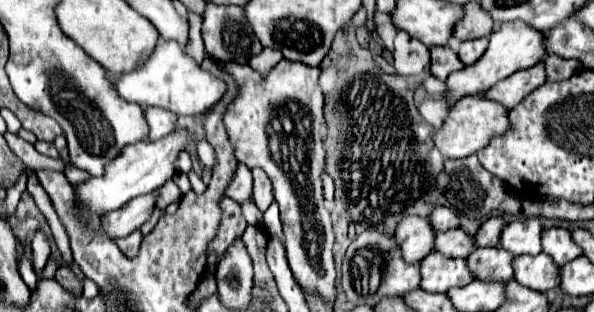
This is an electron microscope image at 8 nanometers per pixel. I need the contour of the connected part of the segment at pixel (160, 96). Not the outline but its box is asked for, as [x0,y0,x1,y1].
[110,39,226,115]

